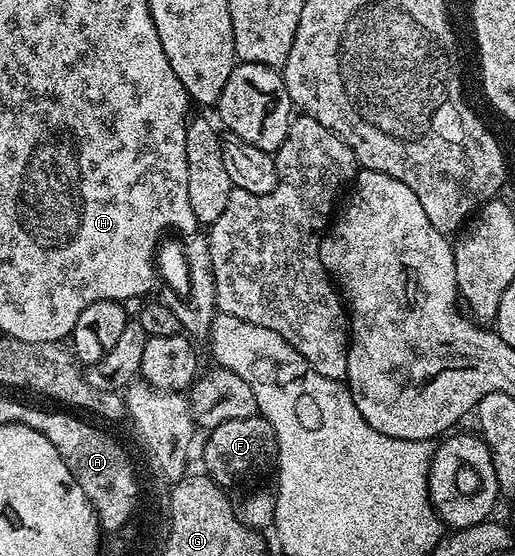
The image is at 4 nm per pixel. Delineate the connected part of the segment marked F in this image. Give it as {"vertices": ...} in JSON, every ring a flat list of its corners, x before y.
{"vertices":[[260,415,244,419,228,419,228,423,220,423,205,436,206,446,202,449,202,461,206,464,205,472,217,485,223,487,252,480,269,465,271,468,278,455,276,431,272,431,272,423,268,423,268,419]]}

